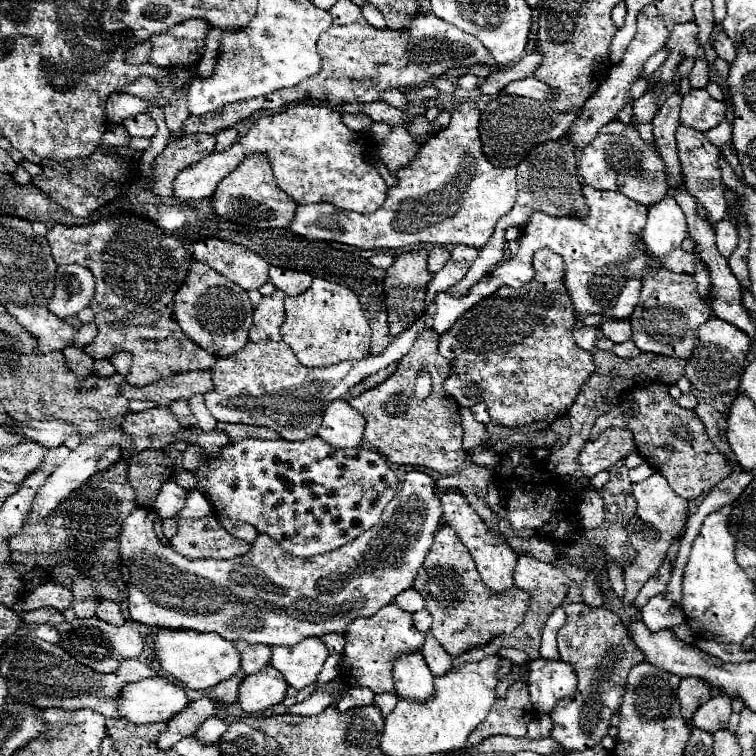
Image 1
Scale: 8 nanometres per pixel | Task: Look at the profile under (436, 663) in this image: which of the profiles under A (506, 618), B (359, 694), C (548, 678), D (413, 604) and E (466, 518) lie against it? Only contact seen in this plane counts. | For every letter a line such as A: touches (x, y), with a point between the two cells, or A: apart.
A: touches (440, 644)
B: apart
C: apart
D: apart
E: apart

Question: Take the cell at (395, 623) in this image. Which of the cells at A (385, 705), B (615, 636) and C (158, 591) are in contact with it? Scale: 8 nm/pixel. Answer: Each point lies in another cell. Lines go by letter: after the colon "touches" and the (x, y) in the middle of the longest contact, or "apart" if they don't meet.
A: touches (384, 692)
B: apart
C: touches (367, 616)

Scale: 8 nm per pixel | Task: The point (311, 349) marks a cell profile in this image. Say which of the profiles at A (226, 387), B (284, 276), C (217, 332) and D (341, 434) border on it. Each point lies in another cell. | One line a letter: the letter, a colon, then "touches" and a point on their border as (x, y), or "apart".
A: touches (319, 366)
B: touches (301, 293)
C: apart
D: apart

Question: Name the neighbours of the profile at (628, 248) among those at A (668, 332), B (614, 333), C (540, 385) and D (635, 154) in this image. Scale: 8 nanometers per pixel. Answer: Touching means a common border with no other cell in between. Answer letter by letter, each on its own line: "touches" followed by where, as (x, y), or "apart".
A: touches (640, 290)
B: touches (615, 318)
C: touches (524, 285)
D: touches (616, 191)

